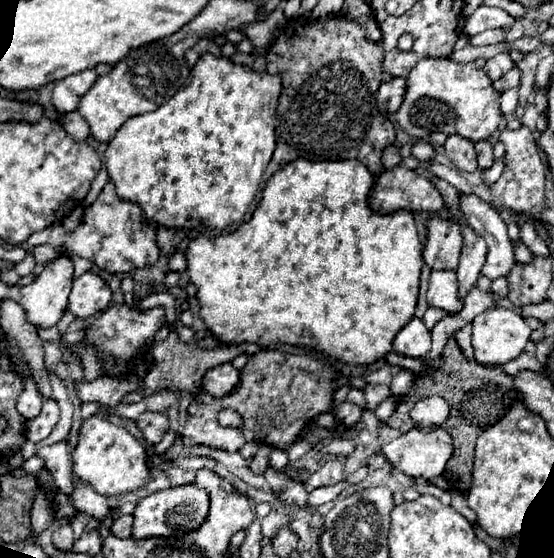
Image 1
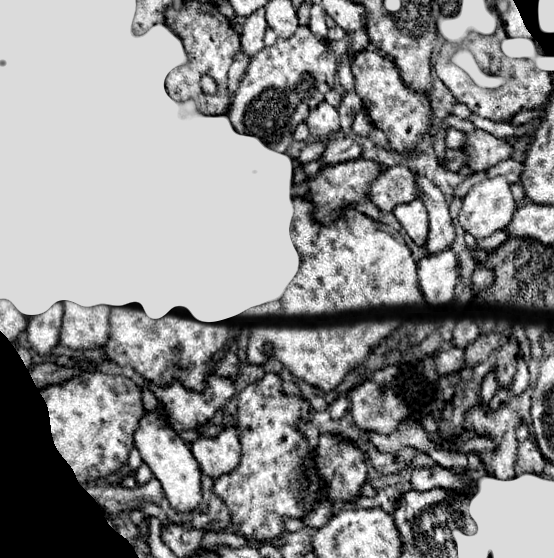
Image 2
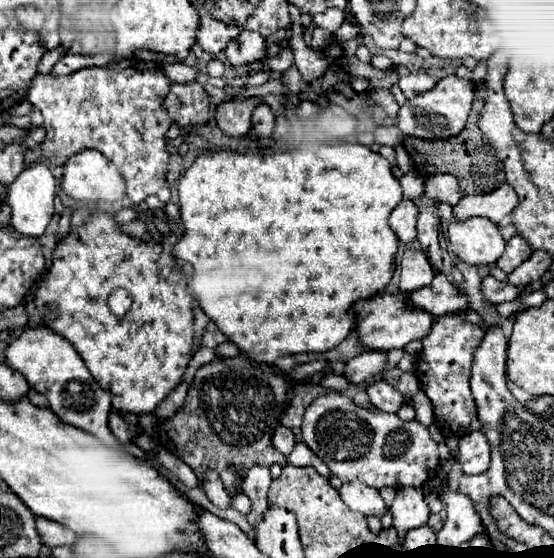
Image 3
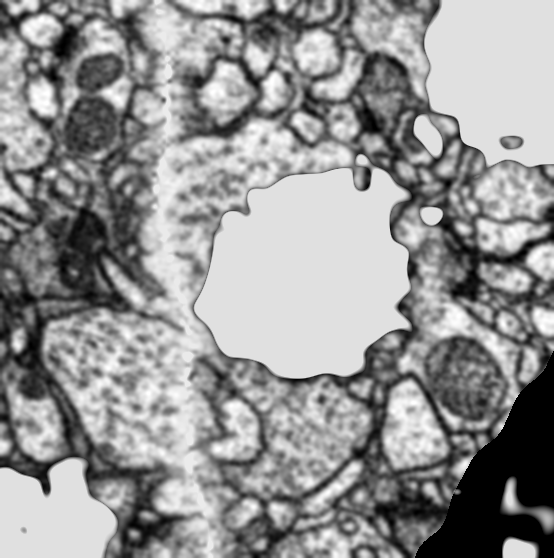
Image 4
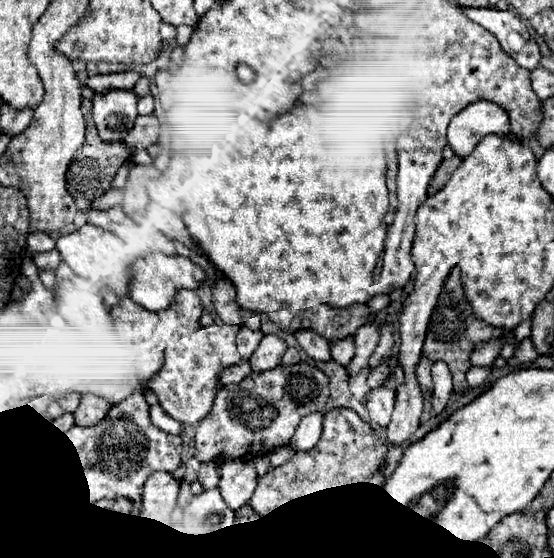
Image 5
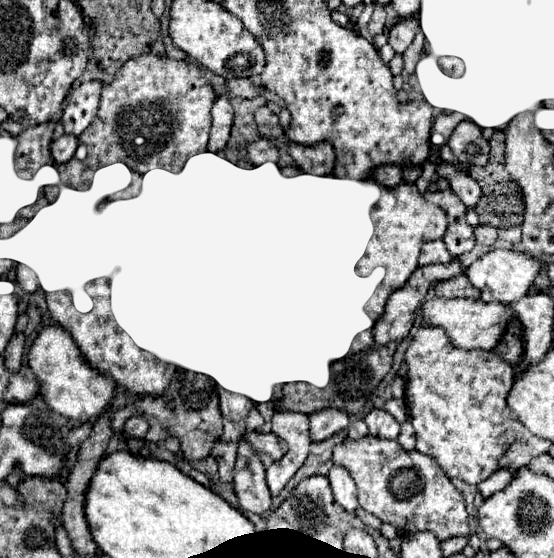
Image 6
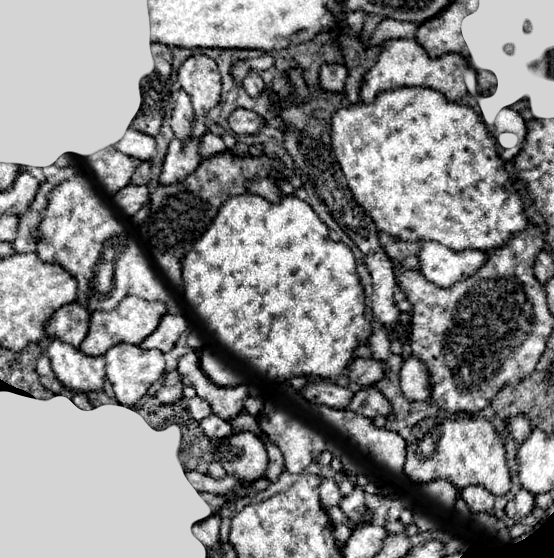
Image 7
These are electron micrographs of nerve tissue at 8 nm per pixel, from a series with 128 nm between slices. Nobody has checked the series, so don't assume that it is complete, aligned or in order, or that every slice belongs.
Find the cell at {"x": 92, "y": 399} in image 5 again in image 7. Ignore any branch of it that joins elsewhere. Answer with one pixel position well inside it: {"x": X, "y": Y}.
{"x": 5, "y": 227}

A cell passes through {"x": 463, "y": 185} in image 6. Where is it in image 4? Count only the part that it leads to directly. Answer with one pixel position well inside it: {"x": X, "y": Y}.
{"x": 407, "y": 174}

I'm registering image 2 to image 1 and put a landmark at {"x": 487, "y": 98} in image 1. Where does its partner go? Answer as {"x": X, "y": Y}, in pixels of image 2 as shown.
{"x": 303, "y": 56}

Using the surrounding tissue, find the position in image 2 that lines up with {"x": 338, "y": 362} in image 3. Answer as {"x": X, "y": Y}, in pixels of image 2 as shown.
{"x": 301, "y": 183}

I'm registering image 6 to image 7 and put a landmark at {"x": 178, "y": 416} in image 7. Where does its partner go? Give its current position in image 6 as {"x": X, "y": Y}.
{"x": 497, "y": 208}

